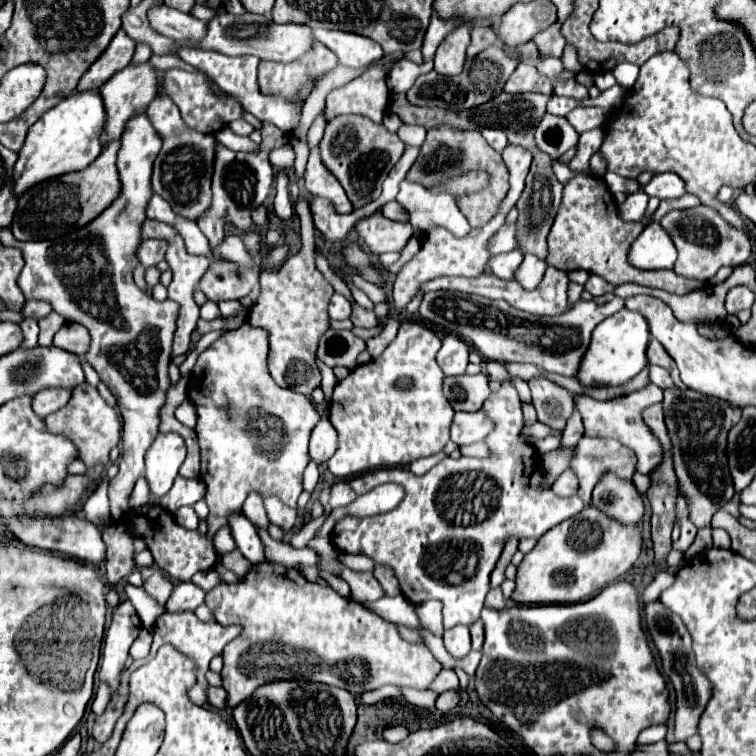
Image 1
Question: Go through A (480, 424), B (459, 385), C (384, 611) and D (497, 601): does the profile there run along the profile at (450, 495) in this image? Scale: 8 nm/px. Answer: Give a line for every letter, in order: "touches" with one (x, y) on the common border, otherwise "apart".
A: touches (487, 420)
B: touches (485, 399)
C: touches (407, 599)
D: touches (485, 597)

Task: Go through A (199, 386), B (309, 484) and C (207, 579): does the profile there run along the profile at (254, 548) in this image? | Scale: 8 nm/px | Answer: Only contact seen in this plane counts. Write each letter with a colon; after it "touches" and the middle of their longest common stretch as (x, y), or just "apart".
A: touches (229, 513)
B: apart
C: apart

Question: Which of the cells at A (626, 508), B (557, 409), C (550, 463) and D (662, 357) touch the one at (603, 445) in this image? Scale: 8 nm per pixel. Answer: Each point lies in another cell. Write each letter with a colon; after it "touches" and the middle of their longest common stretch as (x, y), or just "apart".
A: touches (601, 477)
B: apart
C: touches (571, 458)
D: apart

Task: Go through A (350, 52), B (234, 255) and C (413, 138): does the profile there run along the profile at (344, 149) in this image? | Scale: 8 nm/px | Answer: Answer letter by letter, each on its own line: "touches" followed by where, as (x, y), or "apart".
A: apart
B: apart
C: touches (400, 139)

